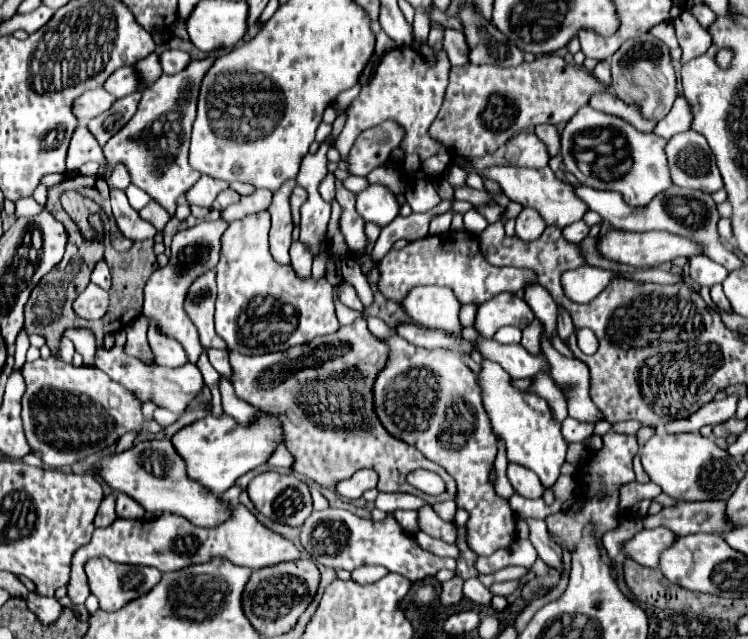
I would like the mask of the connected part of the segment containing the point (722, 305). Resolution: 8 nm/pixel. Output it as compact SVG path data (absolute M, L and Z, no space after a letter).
M714 285L714 287L710 289L710 297L712 297L712 301L714 301L714 305L716 305L718 309L722 309L724 313L732 313L730 301L726 299L726 295L724 295L724 291L722 291L722 285Z

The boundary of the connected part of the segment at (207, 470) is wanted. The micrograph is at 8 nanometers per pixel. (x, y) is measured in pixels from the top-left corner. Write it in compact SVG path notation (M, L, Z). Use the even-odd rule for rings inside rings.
M258 411L258 419L250 427L238 425L230 415L208 415L206 419L198 419L182 427L178 433L174 433L170 441L176 453L184 457L188 477L192 477L192 481L200 481L200 485L212 489L212 493L216 495L230 489L236 483L236 479L244 473L268 461L276 443L284 443L278 421L262 411Z

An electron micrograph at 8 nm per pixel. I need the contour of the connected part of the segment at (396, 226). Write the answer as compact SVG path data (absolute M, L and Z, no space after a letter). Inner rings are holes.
M442 201L436 209L432 209L432 211L428 211L428 213L412 213L410 217L400 217L400 215L398 215L392 223L388 223L388 225L382 229L378 241L376 241L374 249L372 249L372 257L374 257L376 261L380 261L380 259L390 251L390 247L394 245L394 241L398 241L398 239L414 241L414 239L426 237L426 235L428 235L428 223L430 223L430 219L432 219L434 215L446 213L450 207L452 207L450 201Z

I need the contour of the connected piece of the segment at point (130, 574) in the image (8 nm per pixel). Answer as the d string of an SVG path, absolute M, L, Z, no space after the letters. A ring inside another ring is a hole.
M106 557L88 559L84 569L86 569L90 593L98 597L100 609L104 609L104 611L118 611L124 603L148 593L162 577L162 573L158 569L140 567L140 565L120 565L120 563L114 563L110 559L106 559Z

